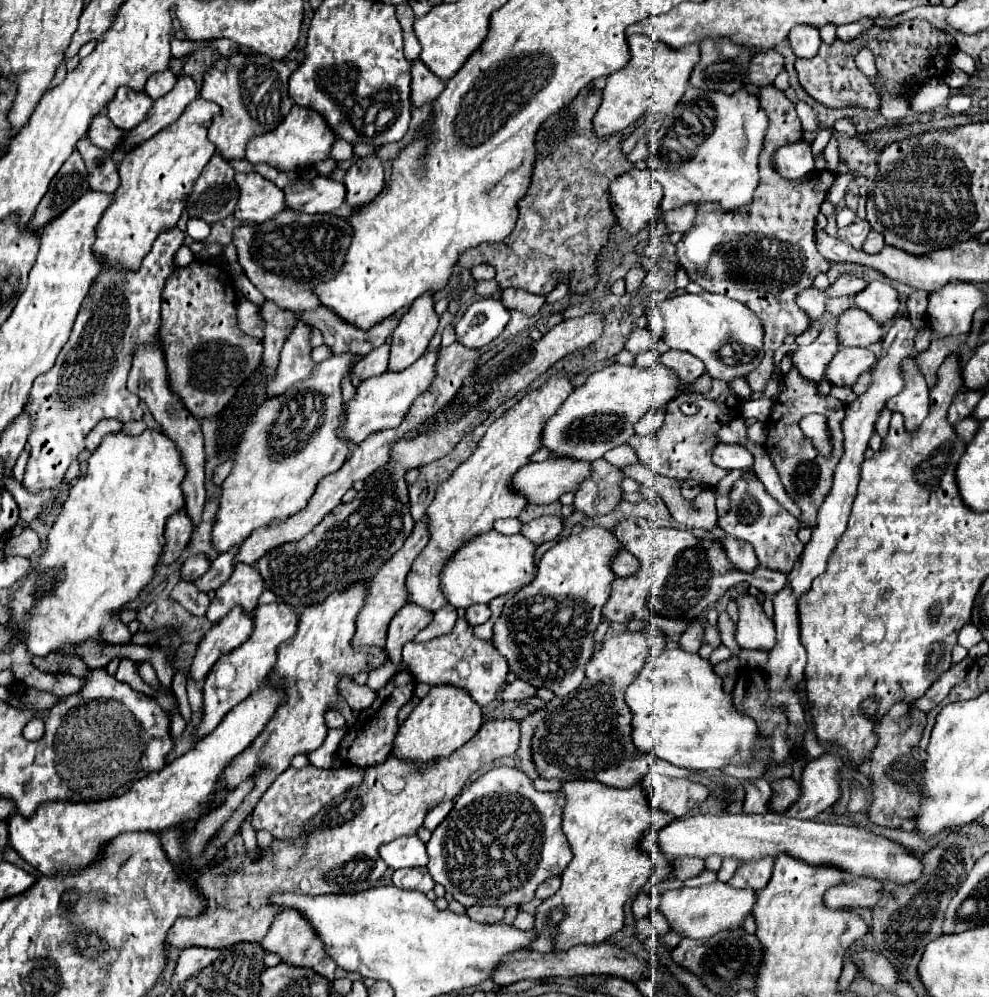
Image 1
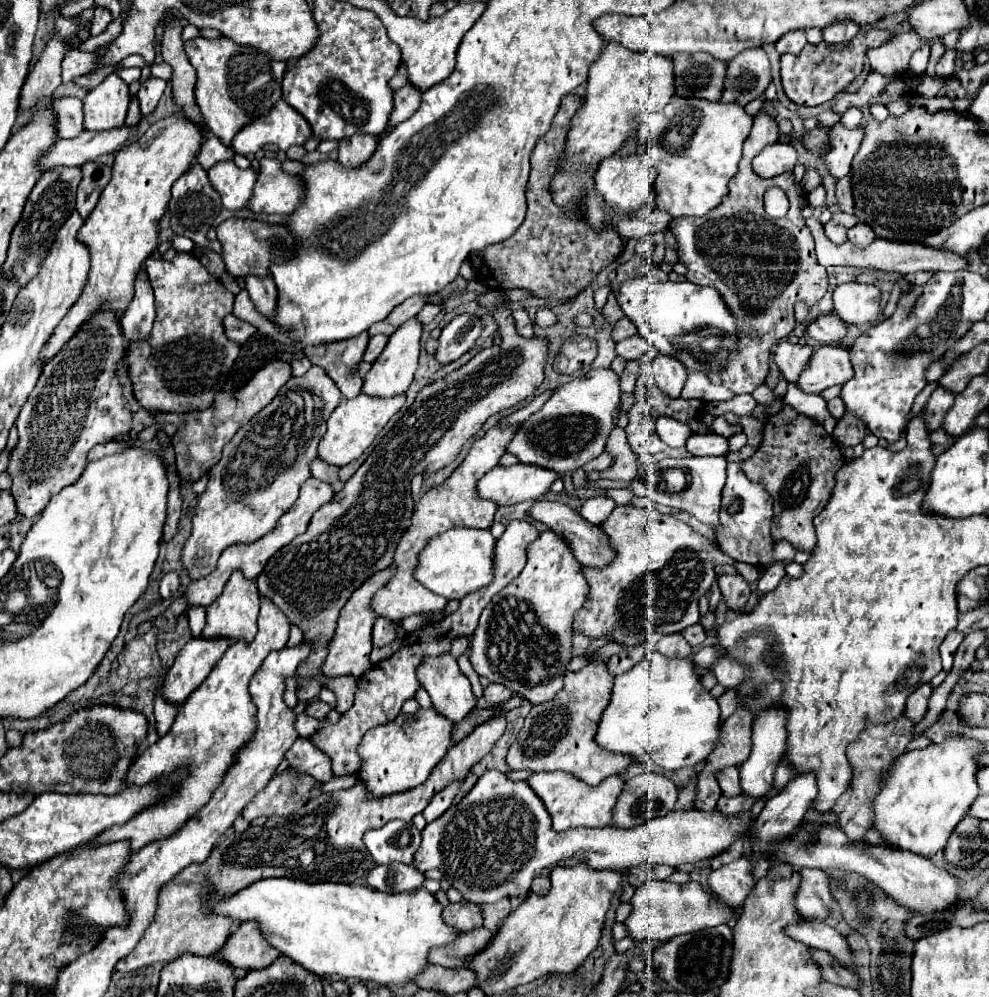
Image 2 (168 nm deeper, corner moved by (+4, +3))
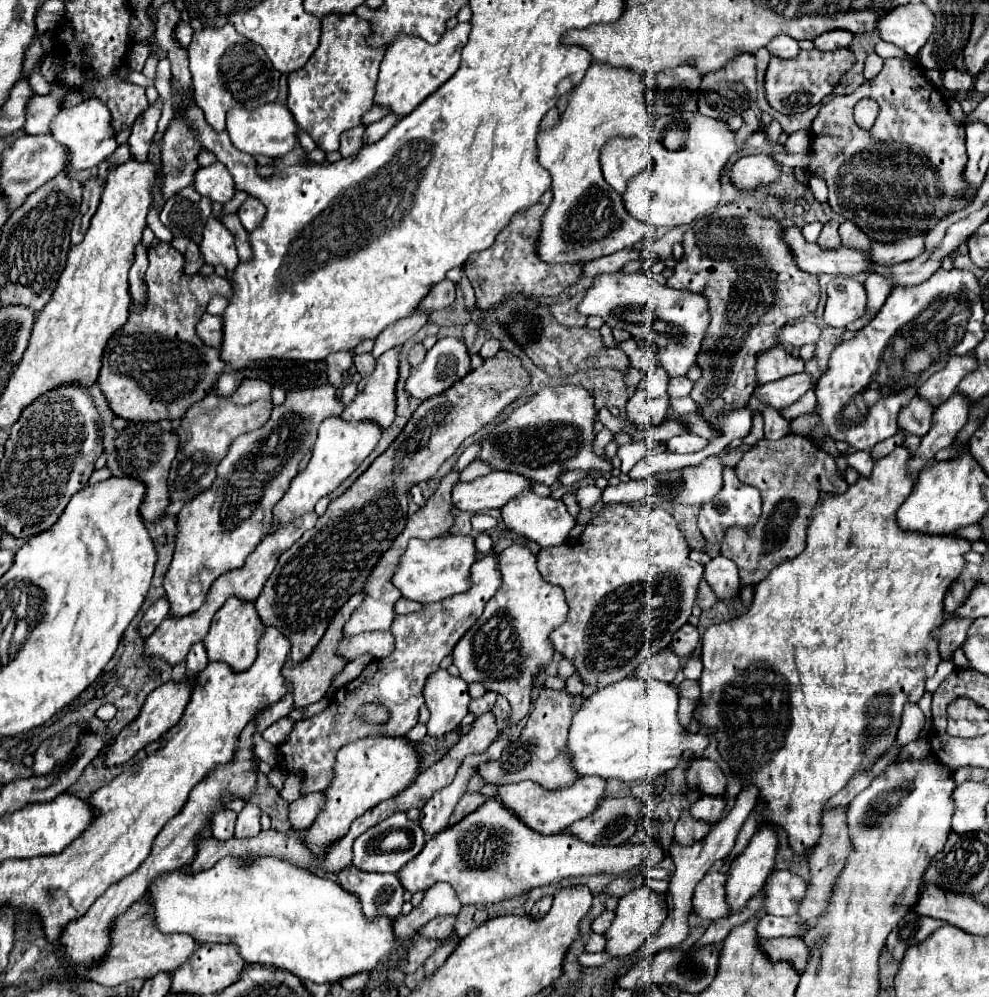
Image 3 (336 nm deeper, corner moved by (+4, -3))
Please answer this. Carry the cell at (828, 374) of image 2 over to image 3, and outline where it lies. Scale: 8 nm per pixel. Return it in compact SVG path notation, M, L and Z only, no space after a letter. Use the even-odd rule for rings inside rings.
M803 371L799 375L783 377L781 381L759 385L755 389L755 395L775 409L785 409L785 407L793 405L799 397L803 397L807 391L813 391L815 383L817 383L817 379Z

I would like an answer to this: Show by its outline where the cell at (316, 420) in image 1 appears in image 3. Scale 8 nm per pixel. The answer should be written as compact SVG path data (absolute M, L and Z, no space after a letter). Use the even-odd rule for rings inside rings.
M333 385L289 391L287 399L273 407L263 427L233 441L227 457L217 467L217 479L211 489L199 493L179 511L175 555L163 581L173 617L189 615L199 609L211 583L229 569L241 567L257 543L273 531L273 507L297 475L297 465L303 455L313 449L321 421L341 415L343 411L345 403L337 397Z

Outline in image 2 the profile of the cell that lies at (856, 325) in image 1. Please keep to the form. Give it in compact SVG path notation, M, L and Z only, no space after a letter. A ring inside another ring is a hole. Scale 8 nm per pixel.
M835 313L821 315L815 321L807 325L807 335L811 335L819 343L837 343L841 337L845 337L847 329L841 319L837 319Z

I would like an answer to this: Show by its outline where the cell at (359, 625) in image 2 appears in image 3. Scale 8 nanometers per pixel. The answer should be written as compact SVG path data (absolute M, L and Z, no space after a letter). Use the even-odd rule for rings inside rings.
M361 591L361 593L353 595L353 597L337 611L337 617L331 621L327 633L323 635L323 639L319 641L317 649L311 653L311 657L309 657L307 661L303 661L301 665L293 665L293 663L291 663L291 665L285 665L285 667L283 667L283 677L289 679L289 681L293 683L293 699L295 699L295 707L301 709L301 707L307 707L307 705L311 705L311 703L321 701L321 699L325 697L327 689L331 687L333 677L337 677L337 673L341 673L341 669L345 669L345 665L349 663L347 657L343 657L343 655L337 653L337 647L339 647L341 641L345 639L345 635L343 635L345 621L349 621L351 613L357 609L357 605L359 605L363 599L365 599L365 593Z

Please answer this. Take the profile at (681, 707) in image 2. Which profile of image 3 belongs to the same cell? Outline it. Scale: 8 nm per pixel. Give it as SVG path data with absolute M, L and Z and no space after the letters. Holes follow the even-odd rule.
M625 677L619 683L599 689L593 693L585 705L575 713L567 747L573 757L573 767L579 775L597 775L603 779L621 779L621 781L637 781L647 777L659 777L669 773L679 765L679 757L685 751L703 753L709 745L707 735L689 733L677 715L679 705L679 687L665 681L643 681L639 677Z

